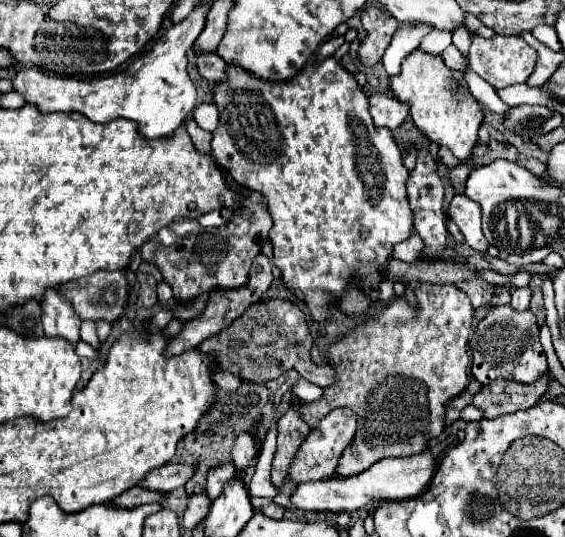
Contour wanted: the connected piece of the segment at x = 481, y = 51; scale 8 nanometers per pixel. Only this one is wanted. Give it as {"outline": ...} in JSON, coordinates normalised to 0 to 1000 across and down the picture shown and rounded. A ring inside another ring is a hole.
{"outline":[[[876,61],[869,73],[834,65],[834,88],[830,88],[827,106],[819,106],[819,99],[798,80],[784,95],[784,110],[791,114],[791,121],[798,128],[837,132],[848,143],[855,143],[862,155],[869,155],[873,162],[890,166],[890,162],[904,162],[904,158],[915,158],[915,155],[929,155],[936,147],[936,140],[947,132],[950,95],[940,84],[933,84],[926,73],[912,69],[912,65],[880,65]]]}

